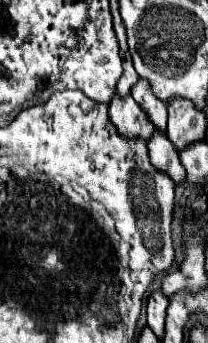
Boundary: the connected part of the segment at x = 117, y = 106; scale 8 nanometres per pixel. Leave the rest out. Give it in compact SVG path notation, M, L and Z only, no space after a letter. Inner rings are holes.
M113 96L113 100L109 102L109 118L123 138L141 138L143 142L149 142L149 138L153 136L155 128L151 126L151 122L147 122L147 118L143 118L139 104L133 102L131 96Z

